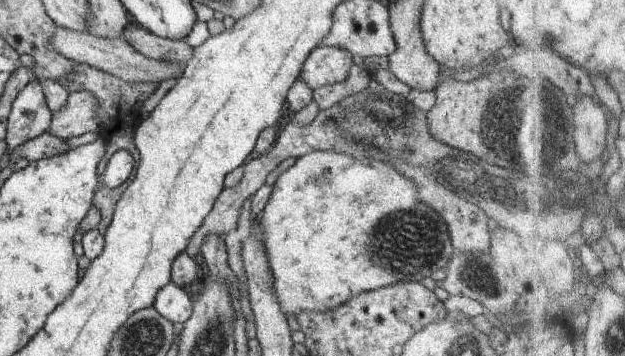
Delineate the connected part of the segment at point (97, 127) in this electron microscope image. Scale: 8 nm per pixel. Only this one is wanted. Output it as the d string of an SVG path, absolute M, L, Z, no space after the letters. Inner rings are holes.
M87 90L69 94L68 104L53 119L48 132L65 141L86 133L98 133L101 130L99 100Z

